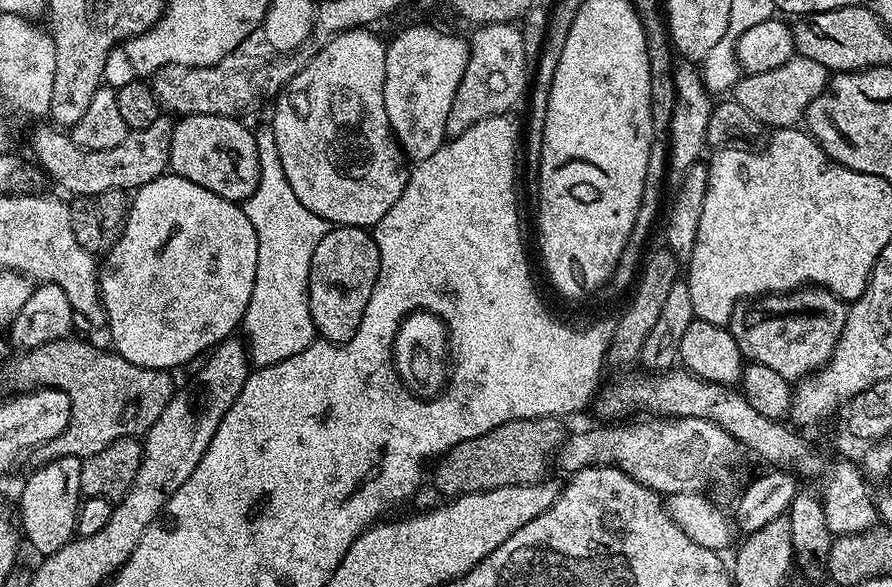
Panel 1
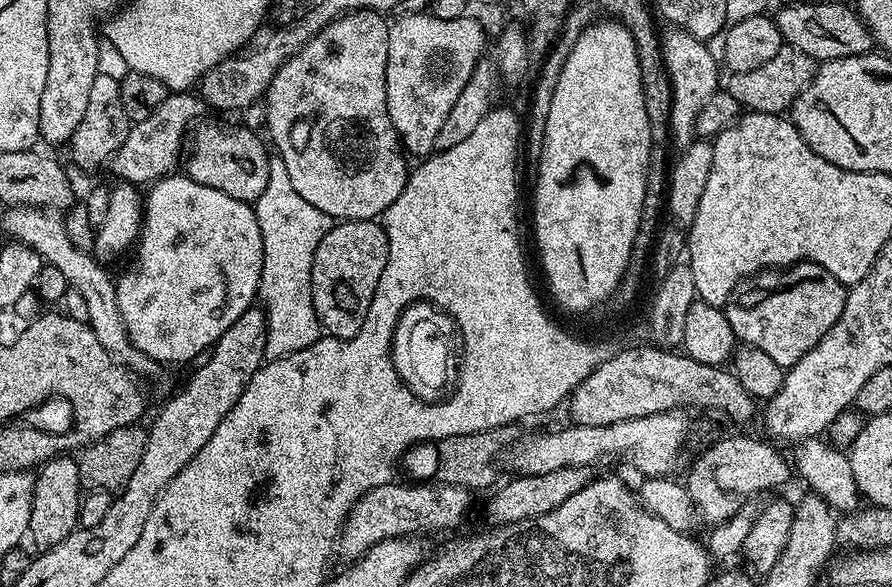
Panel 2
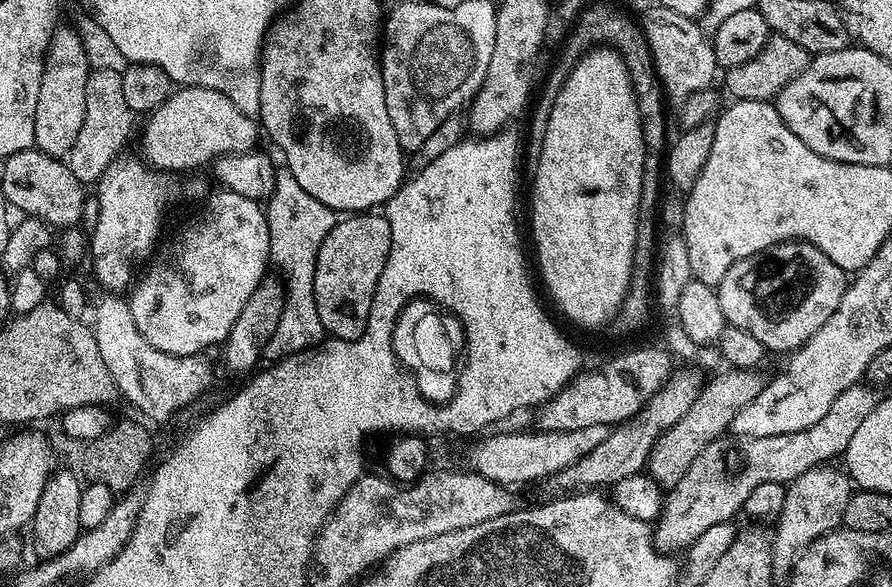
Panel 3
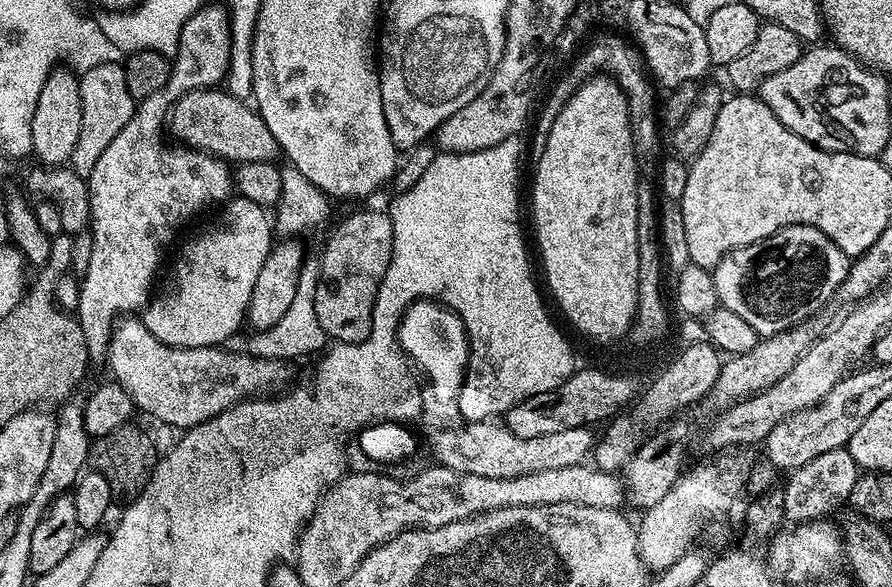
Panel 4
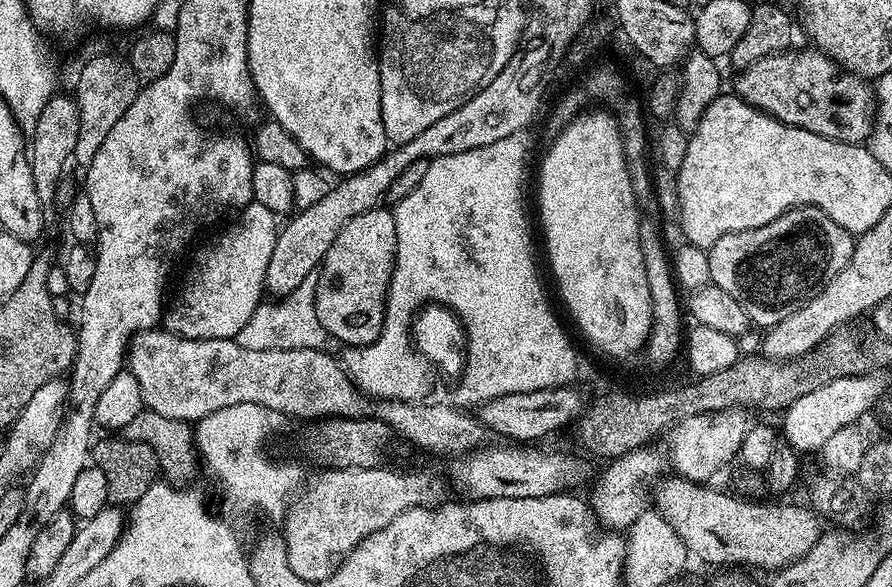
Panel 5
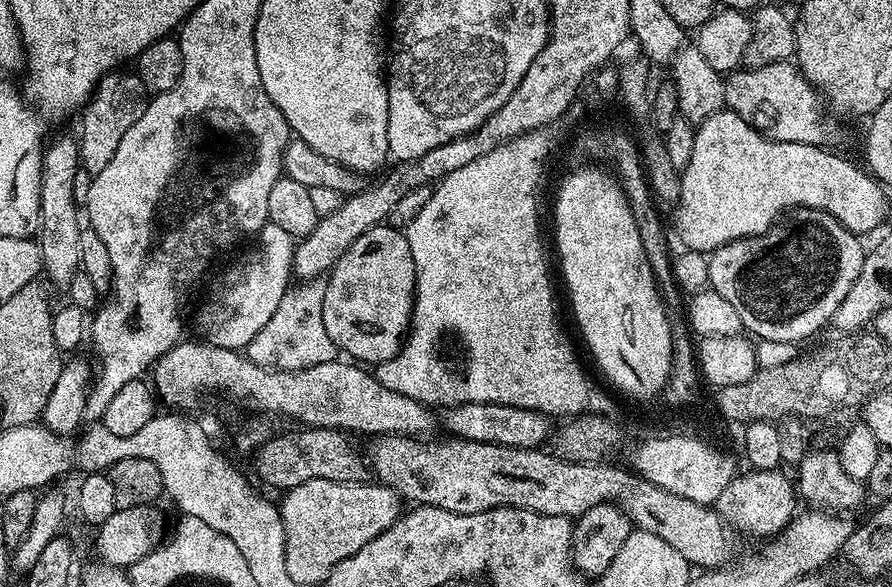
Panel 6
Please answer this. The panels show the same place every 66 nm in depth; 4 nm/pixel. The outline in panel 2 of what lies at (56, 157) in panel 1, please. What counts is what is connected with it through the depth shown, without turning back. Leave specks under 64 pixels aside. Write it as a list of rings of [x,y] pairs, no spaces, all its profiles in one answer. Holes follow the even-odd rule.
[[[170,92],[162,100],[161,105],[154,110],[153,114],[150,114],[148,118],[135,121],[128,129],[126,140],[109,160],[108,168],[116,176],[115,179],[137,186],[144,186],[171,175],[177,169],[175,167],[178,164],[179,158],[181,161],[184,154],[186,142],[186,132],[184,136],[184,130],[199,116],[200,108],[202,109],[202,104],[197,95],[190,92]]]

